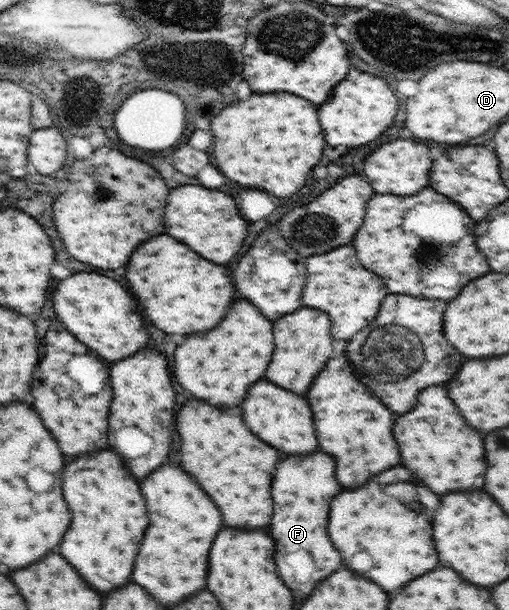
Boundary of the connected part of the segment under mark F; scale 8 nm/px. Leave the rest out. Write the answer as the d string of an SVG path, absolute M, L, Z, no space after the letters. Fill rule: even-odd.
M316 452L310 456L288 456L280 462L274 480L272 480L272 498L274 498L274 516L270 520L270 536L276 542L276 564L282 580L290 590L300 590L304 594L310 594L318 582L322 582L326 576L336 572L342 564L340 552L332 546L328 538L328 514L330 514L330 502L340 492L340 484L336 480L336 460L326 452Z

